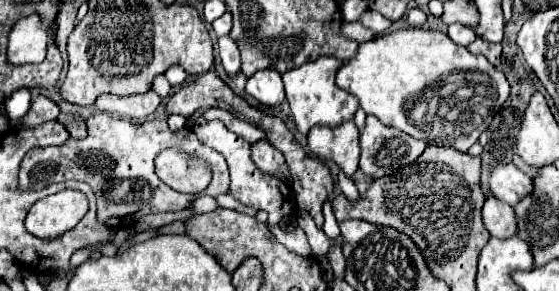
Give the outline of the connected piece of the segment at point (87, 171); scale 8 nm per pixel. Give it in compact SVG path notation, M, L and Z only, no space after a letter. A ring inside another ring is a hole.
M95 113L87 119L87 131L89 135L81 141L69 139L63 145L31 149L21 161L19 191L45 189L49 183L59 183L67 179L85 181L91 185L91 189L97 195L97 207L99 207L97 221L99 223L111 221L111 225L121 225L121 223L129 225L137 219L137 213L141 217L159 211L181 211L195 199L195 195L173 191L155 173L155 157L169 147L181 149L189 157L209 163L213 177L203 193L217 197L229 191L229 171L223 155L203 145L189 129L181 129L173 133L167 127L165 119L153 119L153 121L145 121L143 125L135 125L127 119L119 119L109 113ZM123 181L127 181L127 187ZM127 215L129 219L123 219Z

